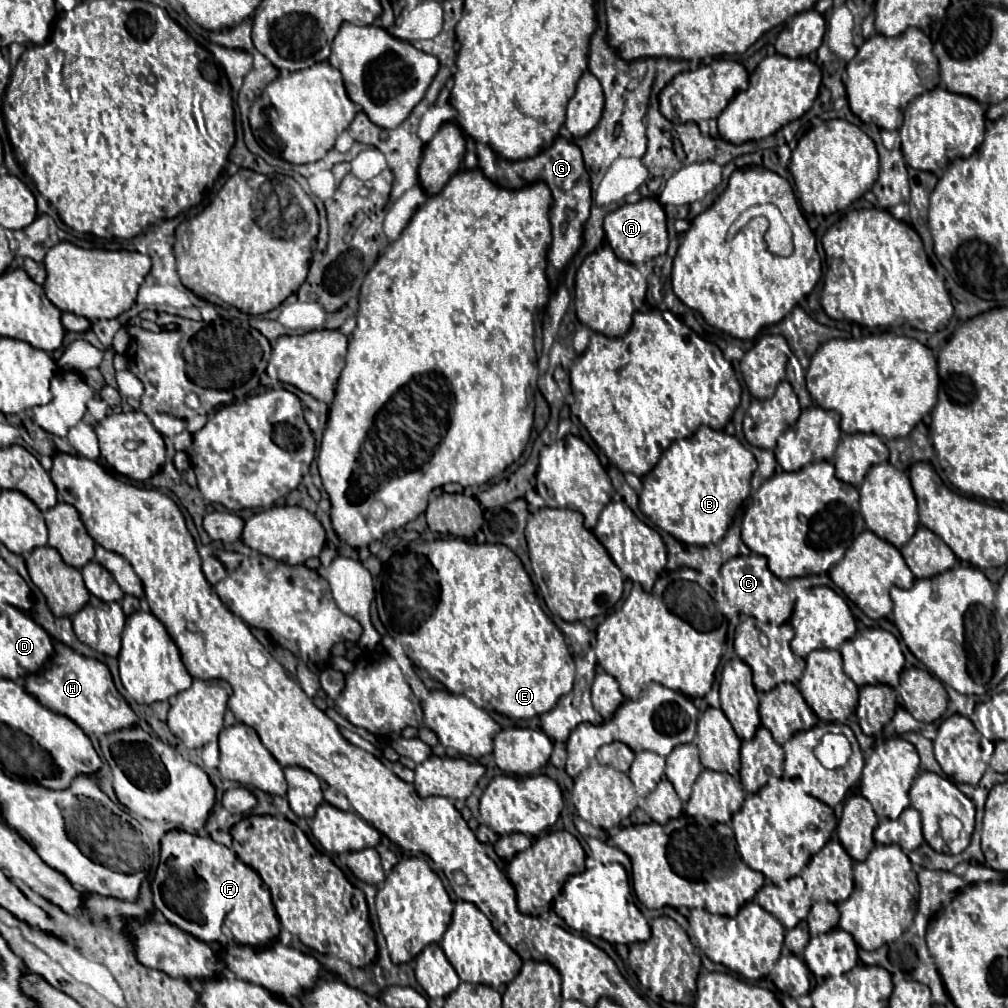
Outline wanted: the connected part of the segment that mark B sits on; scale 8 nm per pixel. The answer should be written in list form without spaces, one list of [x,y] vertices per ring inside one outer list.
[[[700,427],[692,437],[672,443],[672,447],[664,451],[656,467],[642,477],[644,487],[640,491],[638,507],[658,529],[670,533],[680,543],[686,545],[718,543],[724,537],[728,525],[732,523],[732,517],[742,503],[740,491],[744,485],[750,483],[750,477],[756,471],[756,467],[758,463],[754,455],[736,437],[710,427]]]

